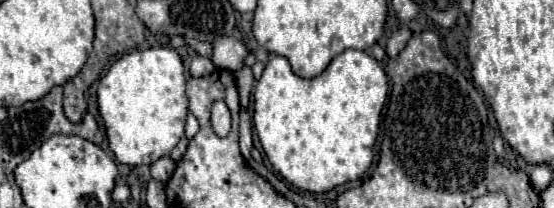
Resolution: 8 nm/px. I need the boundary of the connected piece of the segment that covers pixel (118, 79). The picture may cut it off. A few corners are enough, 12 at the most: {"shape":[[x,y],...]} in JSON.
{"shape":[[173,48],[129,52],[99,80],[121,164],[183,138],[185,68]]}

